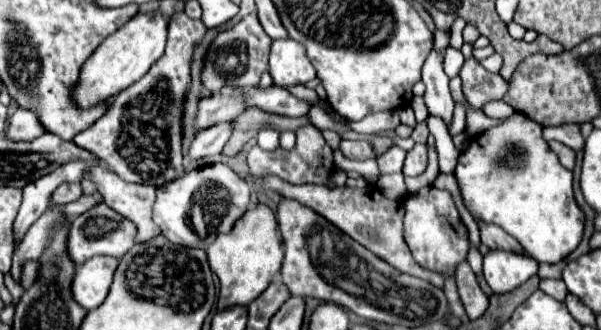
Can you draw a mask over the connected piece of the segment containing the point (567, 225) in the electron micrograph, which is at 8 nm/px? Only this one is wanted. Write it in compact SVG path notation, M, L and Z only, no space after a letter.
M516 111L500 125L472 137L470 145L458 157L454 175L464 205L472 213L472 217L476 221L500 225L504 231L516 237L526 253L536 261L558 263L578 247L584 231L584 215L572 195L572 171L560 165L560 159L556 157L556 153L552 153L546 139L542 137L542 127L530 117L524 117L524 113Z

